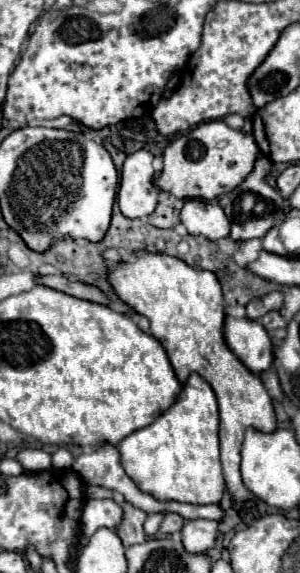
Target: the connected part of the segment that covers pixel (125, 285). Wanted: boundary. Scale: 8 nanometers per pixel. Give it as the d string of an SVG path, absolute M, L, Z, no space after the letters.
M137 252L135 256L135 262L123 262L117 268L111 268L109 280L123 302L127 302L139 314L149 318L151 334L163 344L177 380L185 384L185 378L189 378L191 372L197 372L211 384L221 414L219 442L226 488L231 494L233 504L239 510L247 512L257 506L257 500L241 480L239 460L243 434L245 428L255 428L265 434L277 430L277 416L273 410L271 396L263 386L261 378L253 374L225 344L225 308L217 276L207 270L195 270L183 260L165 254Z

